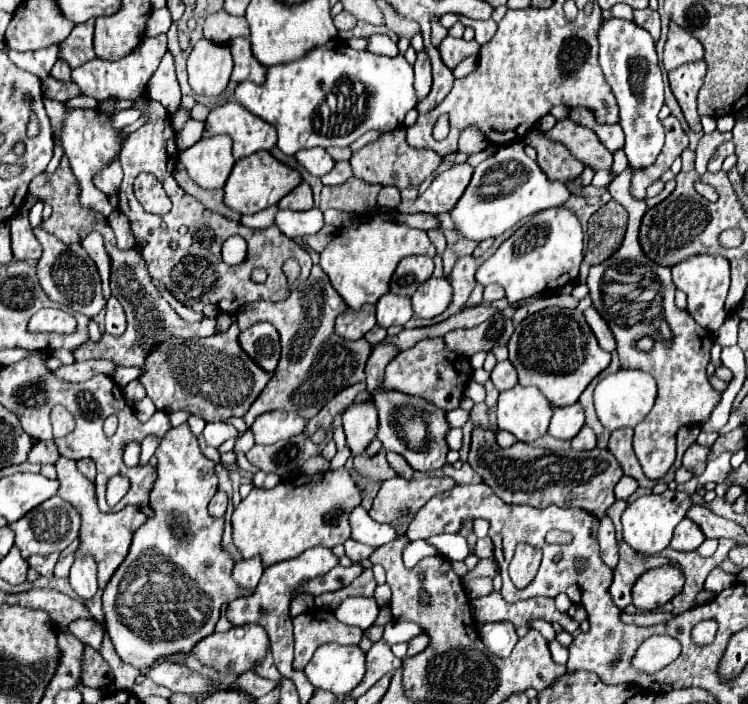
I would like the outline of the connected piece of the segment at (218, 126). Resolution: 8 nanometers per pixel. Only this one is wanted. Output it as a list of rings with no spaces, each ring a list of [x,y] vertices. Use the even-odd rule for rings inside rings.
[[[229,101],[227,105],[209,113],[203,137],[213,137],[219,133],[231,135],[235,159],[243,159],[261,149],[269,151],[277,145],[275,127],[249,113],[237,101]]]

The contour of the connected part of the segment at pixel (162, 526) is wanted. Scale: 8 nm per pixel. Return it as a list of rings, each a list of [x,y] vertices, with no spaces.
[[[183,423],[167,431],[155,455],[157,479],[149,495],[149,507],[153,509],[153,515],[133,533],[129,555],[103,589],[103,623],[107,633],[115,645],[117,655],[137,669],[161,659],[161,655],[173,655],[175,651],[189,653],[195,643],[215,631],[215,623],[223,605],[239,597],[249,597],[255,591],[243,589],[231,579],[235,559],[221,547],[225,519],[215,519],[207,511],[207,505],[217,491],[215,463],[201,453],[197,437],[191,433],[189,425]]]

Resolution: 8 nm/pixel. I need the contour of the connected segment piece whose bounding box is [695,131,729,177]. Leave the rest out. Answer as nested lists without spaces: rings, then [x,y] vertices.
[[[713,131],[709,135],[703,135],[703,139],[699,141],[699,147],[695,151],[695,171],[699,177],[707,171],[707,164],[716,151],[717,145],[727,139],[729,139],[729,133],[721,133],[721,131]]]

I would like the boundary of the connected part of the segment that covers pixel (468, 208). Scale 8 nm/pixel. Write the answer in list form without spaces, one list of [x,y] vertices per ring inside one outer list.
[[[513,141],[501,145],[495,157],[489,157],[475,167],[473,179],[465,195],[459,199],[457,207],[451,211],[451,215],[461,235],[473,241],[483,241],[489,237],[503,235],[521,219],[537,211],[565,205],[567,199],[569,199],[569,189],[561,181],[547,179],[541,167],[525,155],[523,143]]]

